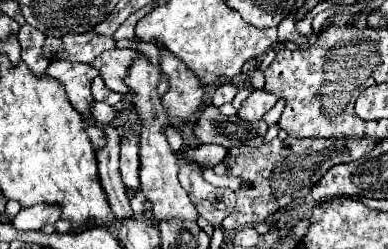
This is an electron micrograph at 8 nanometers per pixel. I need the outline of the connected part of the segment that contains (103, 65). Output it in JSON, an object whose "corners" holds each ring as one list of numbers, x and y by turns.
{"corners":[[109,49,109,51,103,51,91,65,101,71,103,81,111,91,127,95,129,89,127,85,123,85,123,77,131,65,131,59,135,57,137,53,133,49]]}

